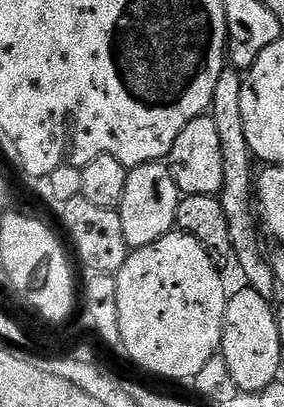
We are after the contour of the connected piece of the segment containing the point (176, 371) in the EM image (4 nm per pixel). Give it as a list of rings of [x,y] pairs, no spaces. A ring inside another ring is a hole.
[[[171,232],[156,240],[156,244],[131,250],[116,275],[116,308],[121,349],[126,349],[136,365],[162,378],[192,380],[219,353],[228,289],[218,270],[221,270],[219,263],[211,260],[200,240],[191,234]]]

